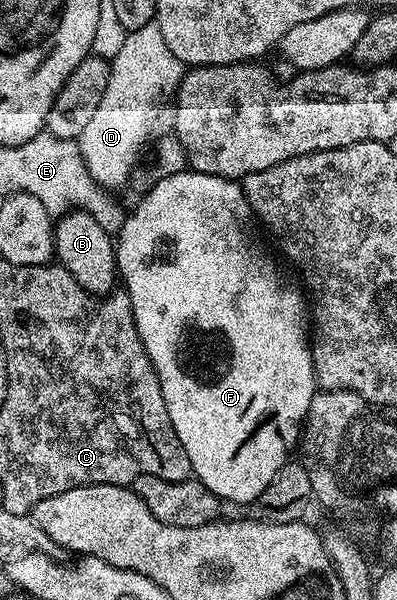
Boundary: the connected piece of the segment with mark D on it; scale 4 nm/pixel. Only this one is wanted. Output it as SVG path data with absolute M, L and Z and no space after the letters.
M155 21L126 32L122 48L110 60L102 100L77 140L86 167L98 185L115 191L129 183L143 143L173 135L176 110L175 102L170 99L176 96L186 70L186 64L168 48L163 31Z

